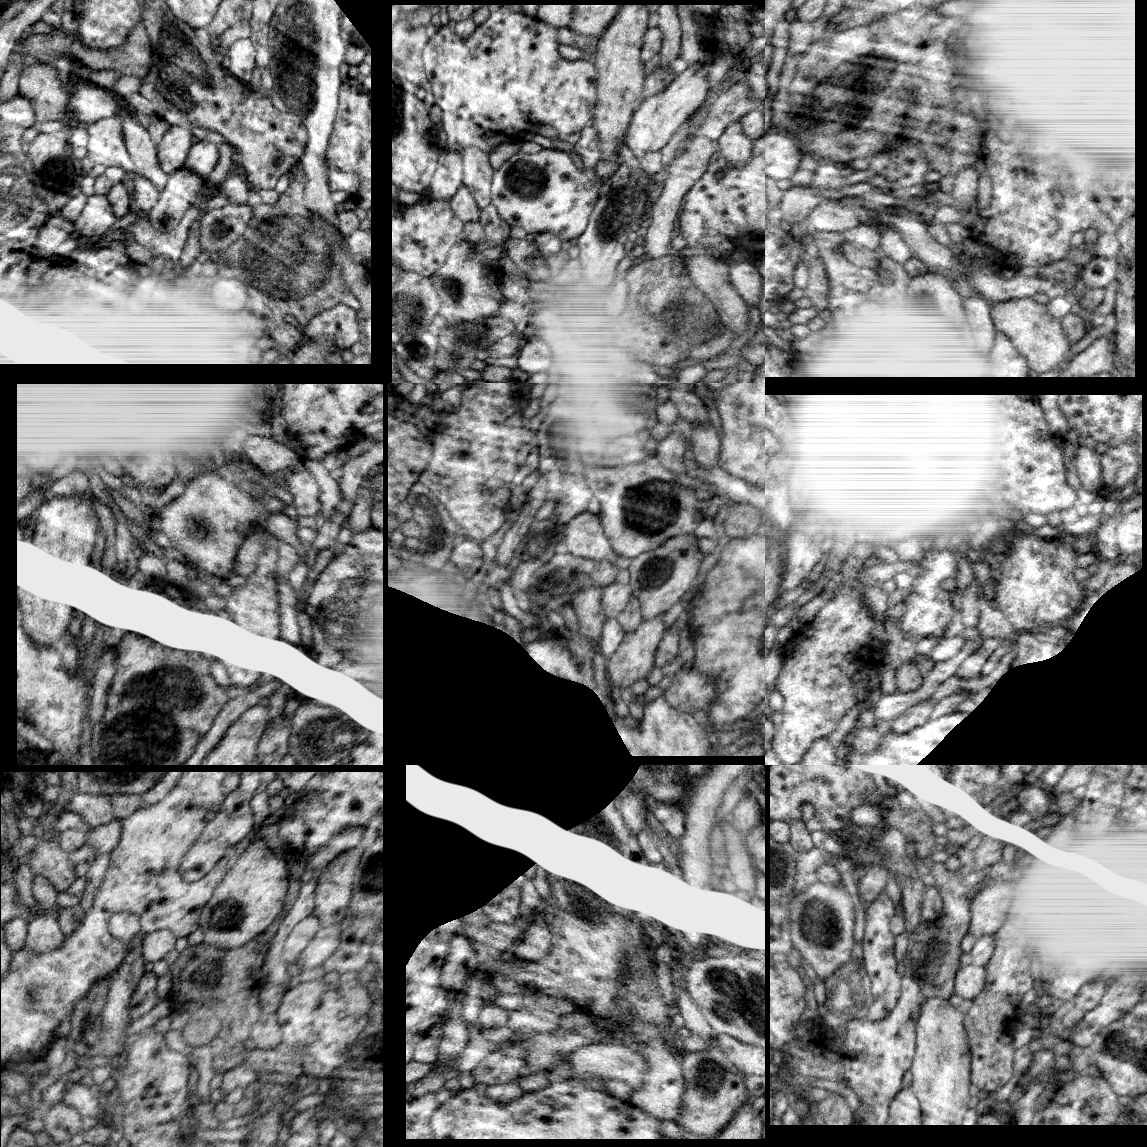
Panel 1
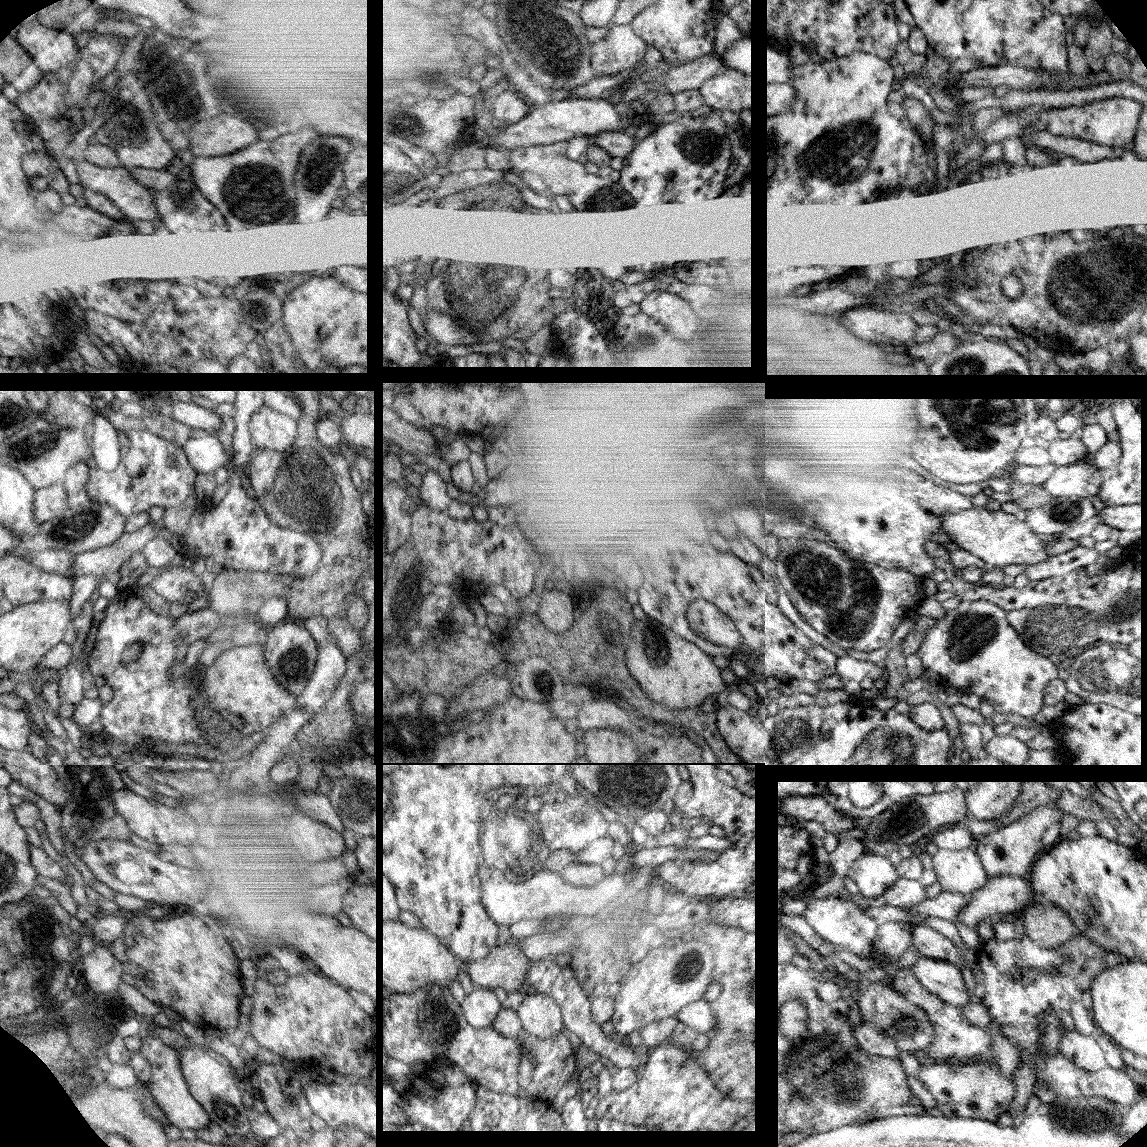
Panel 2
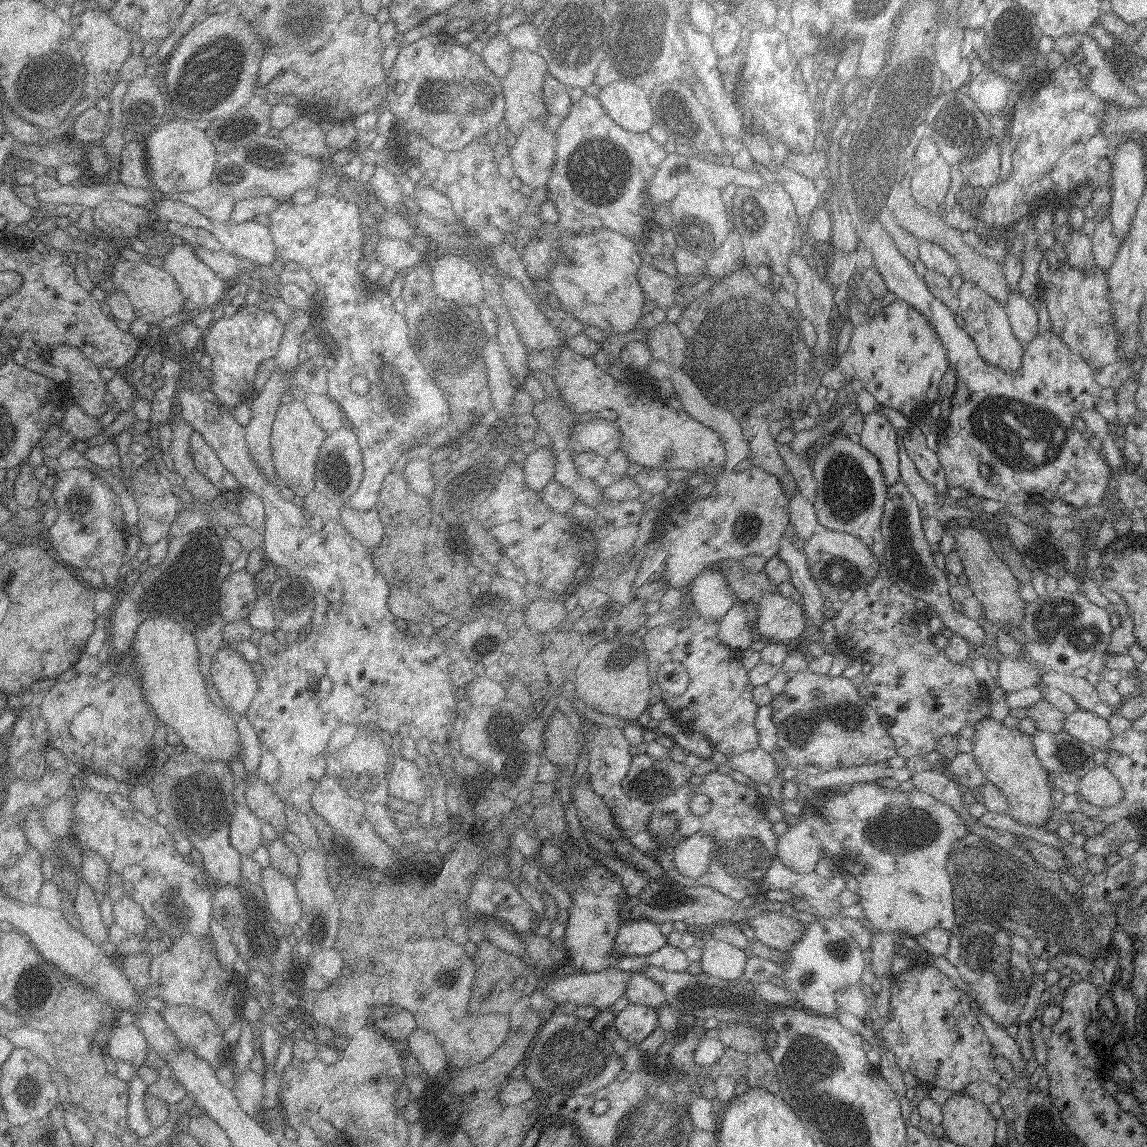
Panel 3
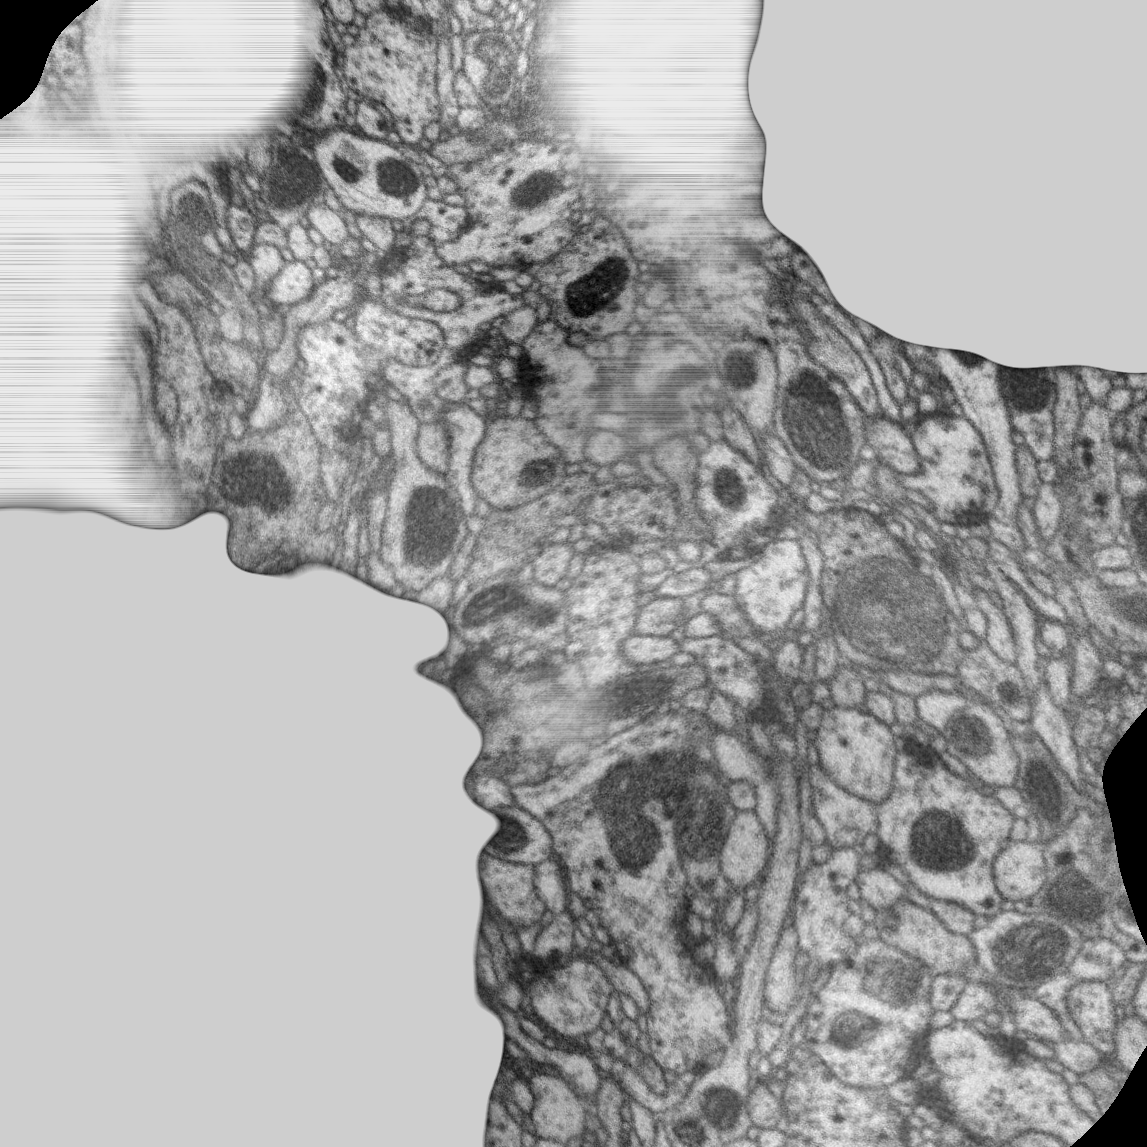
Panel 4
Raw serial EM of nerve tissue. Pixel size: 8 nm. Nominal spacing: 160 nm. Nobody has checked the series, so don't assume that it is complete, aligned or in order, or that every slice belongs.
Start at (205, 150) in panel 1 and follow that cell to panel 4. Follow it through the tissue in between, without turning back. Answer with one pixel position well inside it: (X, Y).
(241, 222)

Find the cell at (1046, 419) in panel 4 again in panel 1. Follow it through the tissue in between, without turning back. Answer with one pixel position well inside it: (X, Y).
(477, 173)

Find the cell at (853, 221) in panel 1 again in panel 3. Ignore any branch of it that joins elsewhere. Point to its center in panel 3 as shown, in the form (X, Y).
(393, 254)

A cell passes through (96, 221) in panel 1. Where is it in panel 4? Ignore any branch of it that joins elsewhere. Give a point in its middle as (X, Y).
(296, 280)

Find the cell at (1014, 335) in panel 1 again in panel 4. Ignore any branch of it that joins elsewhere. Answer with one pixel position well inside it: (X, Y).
(557, 1108)

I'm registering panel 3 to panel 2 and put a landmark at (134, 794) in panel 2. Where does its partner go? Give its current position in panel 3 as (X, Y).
(148, 467)

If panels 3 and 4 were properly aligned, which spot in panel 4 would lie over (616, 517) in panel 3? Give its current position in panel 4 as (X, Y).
(680, 567)

